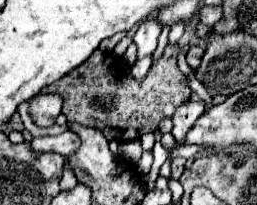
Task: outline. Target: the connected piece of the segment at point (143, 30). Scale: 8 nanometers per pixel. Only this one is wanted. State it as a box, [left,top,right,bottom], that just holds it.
[134,18,162,58]

